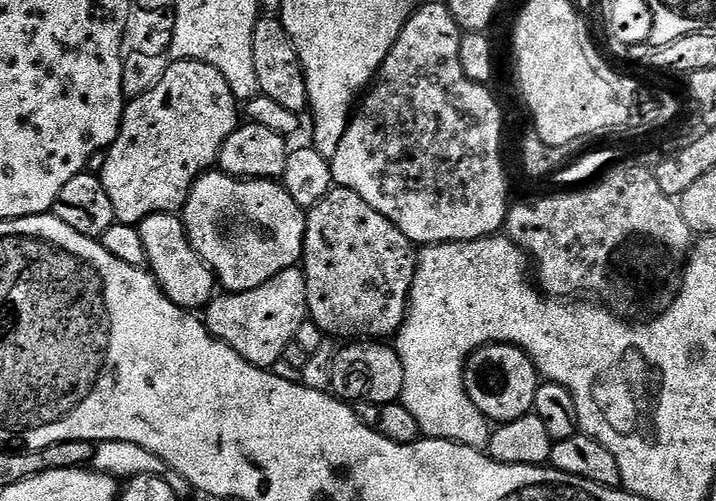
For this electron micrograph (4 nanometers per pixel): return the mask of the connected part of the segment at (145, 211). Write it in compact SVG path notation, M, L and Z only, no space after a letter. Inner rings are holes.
M176 60L172 62L168 65L165 74L162 75L162 80L150 89L148 93L144 93L136 99L129 99L124 110L124 117L120 123L118 138L113 142L112 147L107 149L106 155L103 157L103 159L105 158L104 165L98 169L102 186L106 186L106 195L110 197L110 202L114 206L116 223L138 226L143 220L159 212L179 213L183 209L184 204L187 203L188 196L191 194L197 180L219 161L222 146L230 138L230 134L234 134L234 130L240 127L242 112L241 109L239 112L236 107L238 107L236 95L230 90L226 78L222 78L222 74L218 70L214 70L214 66L210 66L206 62L198 62L197 60Z

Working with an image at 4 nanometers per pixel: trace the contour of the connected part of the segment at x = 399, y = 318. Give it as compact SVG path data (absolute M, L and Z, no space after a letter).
M332 187L311 208L307 213L306 219L308 225L306 226L306 234L304 235L302 271L306 278L306 300L308 302L308 314L311 323L317 324L324 332L325 337L341 336L344 342L384 342L389 338L395 337L400 327L404 325L404 319L408 316L408 299L412 293L412 283L416 277L417 245L410 243L406 238L406 234L402 234L402 230L398 230L398 226L394 226L394 222L382 218L382 214L378 214L378 210L374 210L374 206L370 206L370 202L365 202L363 198L358 198L358 194L354 194L354 190Z

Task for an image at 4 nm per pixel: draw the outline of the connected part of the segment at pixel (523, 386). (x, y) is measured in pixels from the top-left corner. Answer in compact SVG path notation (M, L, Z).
M488 344L485 348L476 351L464 368L464 388L470 394L470 402L478 406L481 417L488 419L489 416L490 419L496 420L492 422L497 425L514 422L518 418L529 415L534 406L534 394L540 389L541 383L534 362L515 344Z

